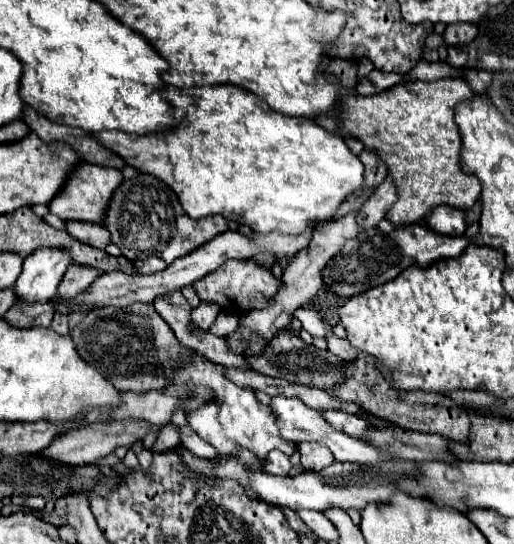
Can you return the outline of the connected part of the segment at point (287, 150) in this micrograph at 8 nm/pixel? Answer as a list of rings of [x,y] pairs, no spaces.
[[[234,85],[202,89],[166,87],[164,97],[186,113],[182,125],[178,125],[174,133],[166,133],[166,137],[98,133],[98,141],[106,141],[114,153],[126,157],[128,165],[166,181],[166,185],[178,193],[184,211],[194,219],[222,215],[240,225],[248,225],[256,233],[280,231],[286,235],[302,235],[308,229],[314,231],[326,221],[332,221],[340,203],[366,185],[364,165],[342,137],[322,129],[308,117],[276,113],[266,101],[260,101],[258,95],[248,93],[246,89]]]

